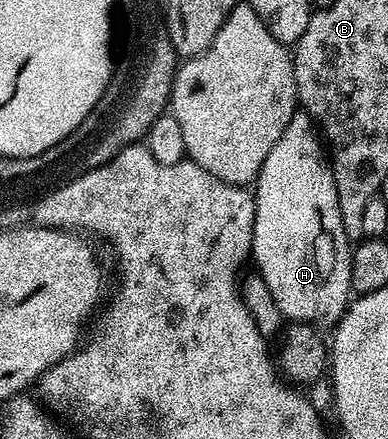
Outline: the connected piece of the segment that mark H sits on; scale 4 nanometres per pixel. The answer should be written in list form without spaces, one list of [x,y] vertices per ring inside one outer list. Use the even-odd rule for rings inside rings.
[[[296,114],[288,122],[284,134],[280,134],[280,142],[276,142],[268,158],[264,158],[264,166],[258,171],[256,187],[252,192],[254,198],[252,264],[258,275],[264,278],[276,306],[287,321],[311,326],[319,326],[318,324],[334,326],[342,319],[343,312],[352,300],[350,286],[352,244],[344,234],[344,222],[340,222],[340,206],[331,161],[323,145],[321,143],[318,145],[317,140],[320,140],[320,136],[314,121],[305,114]]]

